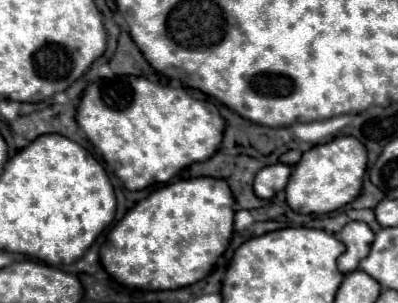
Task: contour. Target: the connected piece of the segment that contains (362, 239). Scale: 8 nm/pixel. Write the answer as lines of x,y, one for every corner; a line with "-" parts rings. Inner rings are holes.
352,221
338,233
338,239
346,245
346,253
338,257
338,269
340,273
346,275
350,271
356,271
358,263
364,257
368,257
370,245
374,241
374,233
366,223

